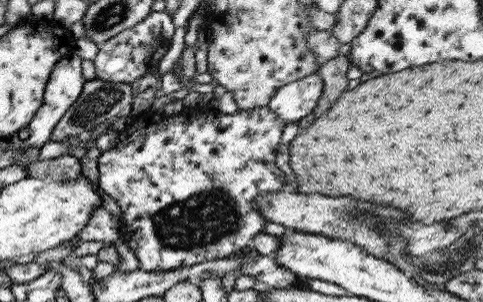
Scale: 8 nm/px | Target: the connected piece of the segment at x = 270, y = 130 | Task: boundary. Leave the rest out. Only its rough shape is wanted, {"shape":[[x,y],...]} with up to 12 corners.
{"shape":[[268,106],[137,116],[97,161],[146,271],[224,258],[289,188]]}

